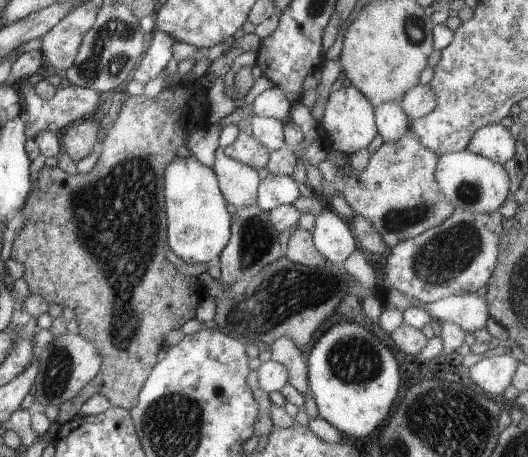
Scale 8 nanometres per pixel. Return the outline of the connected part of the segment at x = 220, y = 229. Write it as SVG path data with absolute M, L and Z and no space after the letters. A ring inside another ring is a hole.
M192 155L180 158L174 156L164 166L164 210L166 214L166 238L168 249L186 264L208 264L220 254L229 238L230 220L226 203L218 186L214 170L200 164Z

